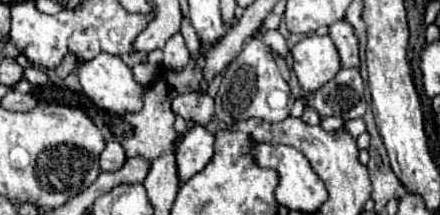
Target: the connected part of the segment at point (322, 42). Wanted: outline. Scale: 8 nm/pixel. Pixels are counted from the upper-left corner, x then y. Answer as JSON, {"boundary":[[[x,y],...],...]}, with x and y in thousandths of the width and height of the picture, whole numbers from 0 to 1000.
{"boundary":[[[709,158],[709,167],[686,177],[686,186],[664,223],[664,270],[668,270],[664,316],[668,316],[673,353],[677,353],[677,381],[682,381],[686,419],[691,419],[691,447],[695,447],[695,428],[714,428],[714,409],[732,409],[732,391],[741,391],[741,372],[755,372],[755,363],[773,335],[773,316],[777,316],[777,307],[773,307],[773,279],[768,279],[768,233],[759,223],[759,195],[750,186],[750,167],[718,167],[718,158]]]}

